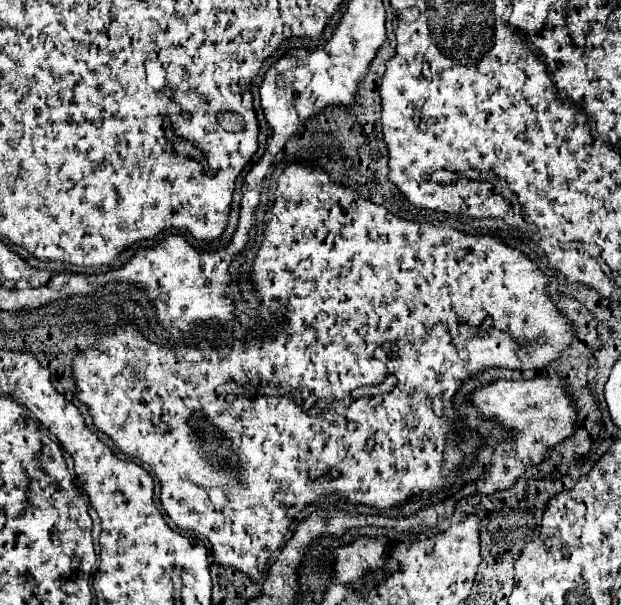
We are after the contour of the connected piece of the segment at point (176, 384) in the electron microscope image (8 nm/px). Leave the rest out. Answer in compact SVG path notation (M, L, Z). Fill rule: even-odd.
M292 164L292 166L286 166L286 170L282 172L278 180L272 216L264 230L262 248L258 250L254 260L252 282L256 284L258 294L262 296L262 316L278 322L278 330L276 330L278 334L272 338L260 340L260 337L254 336L246 341L236 339L232 345L224 346L224 348L202 348L202 346L200 348L160 348L158 344L142 338L140 330L134 330L130 326L130 318L122 318L120 328L114 334L100 334L102 338L92 348L76 356L76 360L72 362L72 370L76 378L78 400L90 406L90 414L94 418L96 428L106 432L114 440L118 450L122 450L128 456L140 458L154 470L156 478L162 484L162 494L160 494L162 506L166 514L172 518L172 522L184 532L206 536L212 544L212 552L216 560L222 566L238 568L254 580L262 576L262 572L268 568L268 560L272 560L274 552L282 546L284 536L292 522L290 514L298 512L306 504L318 502L320 496L326 492L338 492L348 502L362 502L362 504L370 504L384 510L390 506L398 506L404 498L414 496L418 492L424 492L424 490L434 492L442 486L452 484L450 480L444 480L444 476L440 476L446 440L456 440L462 446L462 450L476 450L476 446L480 444L480 440L472 434L466 434L462 438L454 434L456 412L452 410L452 396L460 388L460 382L464 378L470 378L474 372L482 368L490 368L490 366L522 368L522 370L542 368L554 362L574 338L574 332L570 330L570 320L558 312L558 308L552 304L552 300L544 292L548 278L522 252L504 246L494 236L470 236L448 226L418 224L418 222L408 222L398 216L392 216L386 208L370 200L364 200L360 194L352 192L350 188L340 188L336 184L330 184L326 172L318 168L310 168L310 166ZM472 238L480 240L480 244L474 244L474 246L472 242L468 244L468 240ZM460 250L466 250L466 254L462 256ZM478 332L486 334L486 338L474 338ZM520 338L526 340L528 344L528 356L516 354L520 348L518 344ZM378 384L384 390L380 394L352 394L360 386L378 386ZM216 434L220 438L220 446L214 446L208 442Z

